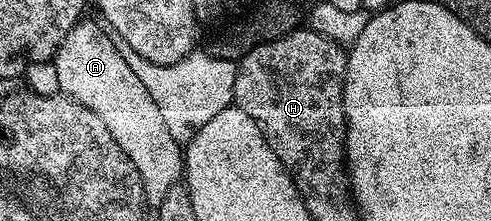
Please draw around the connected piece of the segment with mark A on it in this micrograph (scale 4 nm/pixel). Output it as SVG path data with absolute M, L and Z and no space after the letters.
M78 21L71 28L51 59L51 67L57 73L56 89L91 108L91 112L95 112L95 116L107 124L119 148L123 148L131 164L135 164L150 195L166 194L182 181L182 147L171 136L171 132L167 132L167 124L163 124L163 116L155 100L151 100L151 92L143 88L143 80L139 80L139 76L131 72L127 60L119 56L106 27L100 21L85 21Z

